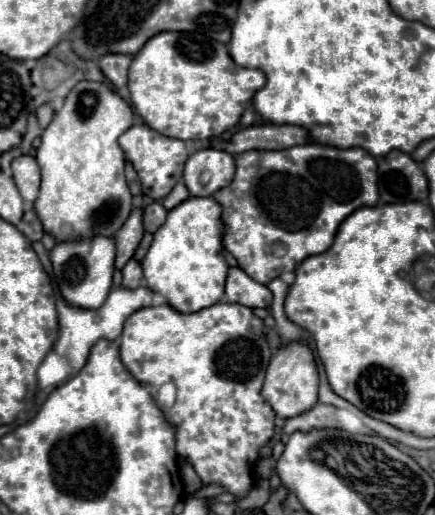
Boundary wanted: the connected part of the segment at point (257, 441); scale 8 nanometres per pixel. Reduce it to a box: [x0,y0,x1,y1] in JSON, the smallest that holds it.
[121,302,275,498]

